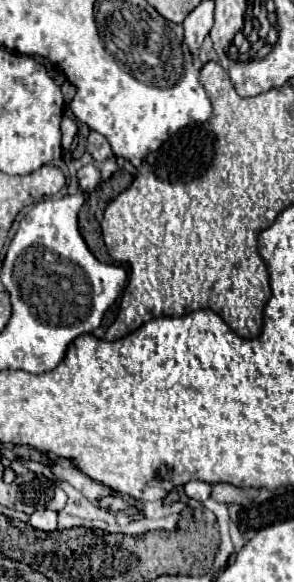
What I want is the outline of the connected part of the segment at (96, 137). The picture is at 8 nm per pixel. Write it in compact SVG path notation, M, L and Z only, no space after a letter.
M91 131L91 133L89 133L87 151L93 155L93 159L95 159L95 161L105 161L107 157L111 157L111 155L113 155L109 141L107 141L103 135L99 135L97 131Z

